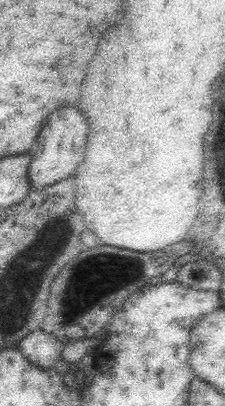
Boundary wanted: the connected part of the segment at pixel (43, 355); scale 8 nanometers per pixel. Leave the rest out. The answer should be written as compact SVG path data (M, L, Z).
M39 327L18 343L19 351L25 359L44 370L52 368L60 359L63 346L60 340Z

